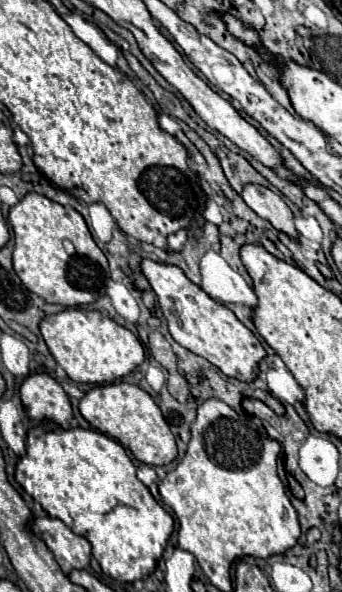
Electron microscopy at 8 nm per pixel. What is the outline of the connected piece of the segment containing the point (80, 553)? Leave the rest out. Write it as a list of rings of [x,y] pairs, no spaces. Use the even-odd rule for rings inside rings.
[[[50,516],[34,518],[32,530],[54,552],[56,562],[66,576],[70,576],[72,570],[84,570],[90,566],[90,542],[84,536],[74,534],[62,520]]]

